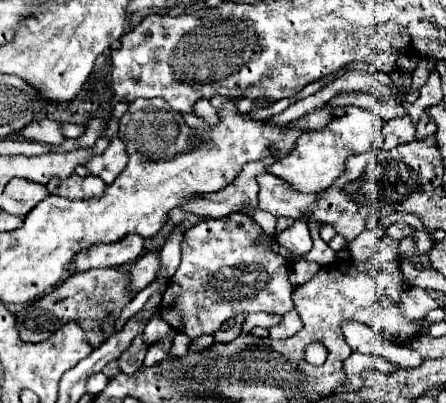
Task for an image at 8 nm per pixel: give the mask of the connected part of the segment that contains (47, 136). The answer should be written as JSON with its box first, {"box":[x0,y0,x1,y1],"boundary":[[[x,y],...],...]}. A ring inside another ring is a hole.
{"box":[16,118,64,146],"boundary":[[[48,118],[30,122],[24,130],[18,130],[16,136],[22,136],[24,140],[30,140],[30,142],[50,144],[50,146],[60,146],[64,140],[64,136],[60,134],[60,124]]]}

